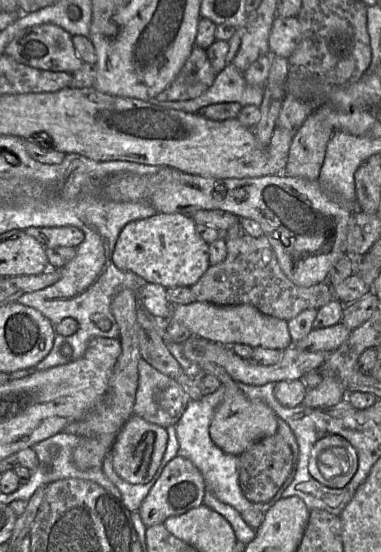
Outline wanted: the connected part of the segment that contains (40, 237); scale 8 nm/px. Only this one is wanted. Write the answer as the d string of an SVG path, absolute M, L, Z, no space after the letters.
M74 226L29 227L24 232L35 238L45 248L77 248L84 240L84 233Z

